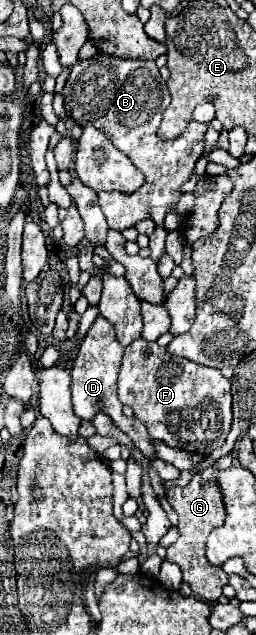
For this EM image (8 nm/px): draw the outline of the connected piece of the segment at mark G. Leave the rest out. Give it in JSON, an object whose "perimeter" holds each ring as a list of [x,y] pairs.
{"perimeter":[[[194,475],[186,487],[174,487],[172,493],[166,493],[166,499],[178,513],[180,521],[178,523],[180,537],[174,545],[168,547],[166,559],[182,569],[182,579],[190,585],[194,597],[198,597],[200,601],[218,601],[222,597],[224,585],[228,585],[228,575],[206,561],[206,537],[214,527],[220,527],[226,517],[218,485],[212,481],[200,487],[200,475]]]}

